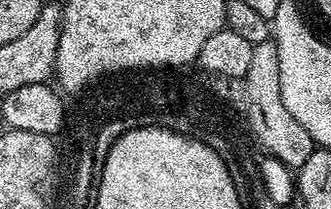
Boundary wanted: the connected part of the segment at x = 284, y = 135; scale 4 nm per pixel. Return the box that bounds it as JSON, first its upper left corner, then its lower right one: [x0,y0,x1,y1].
[244,38,314,169]

